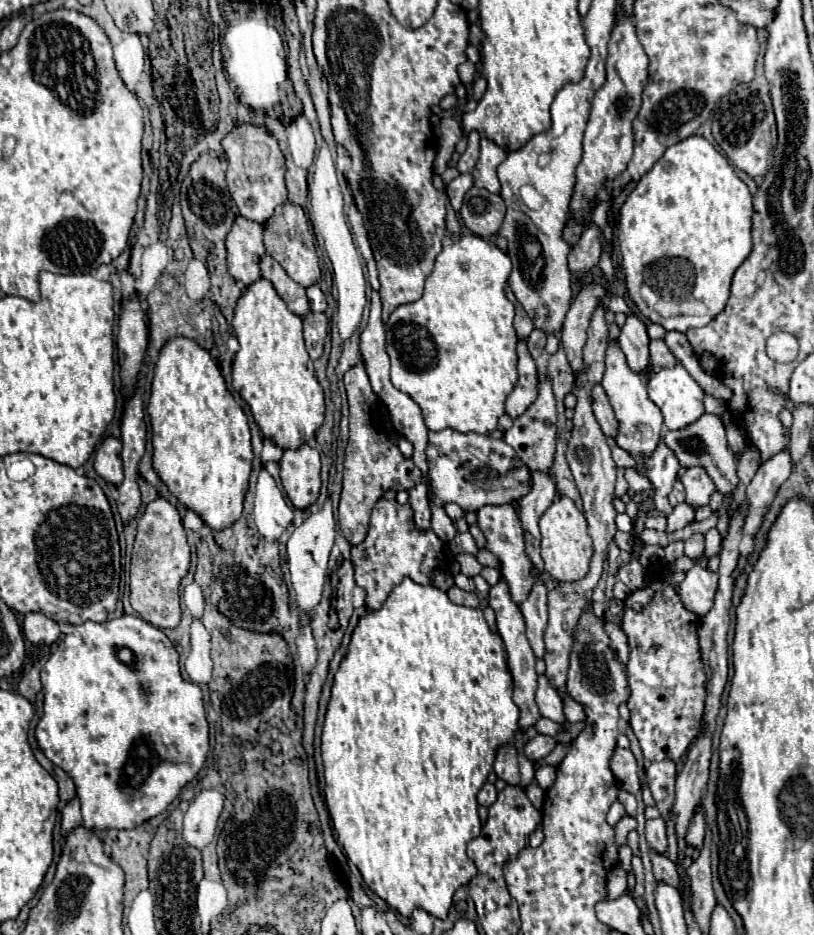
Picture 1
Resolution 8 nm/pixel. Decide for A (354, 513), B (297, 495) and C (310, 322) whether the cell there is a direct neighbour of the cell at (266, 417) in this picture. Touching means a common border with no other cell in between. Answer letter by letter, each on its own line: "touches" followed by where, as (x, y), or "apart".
A: apart
B: touches (298, 446)
C: touches (304, 341)

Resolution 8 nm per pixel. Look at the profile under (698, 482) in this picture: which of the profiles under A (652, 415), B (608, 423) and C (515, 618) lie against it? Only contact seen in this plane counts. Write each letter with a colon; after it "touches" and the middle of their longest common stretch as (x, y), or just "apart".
A: apart
B: apart
C: apart

